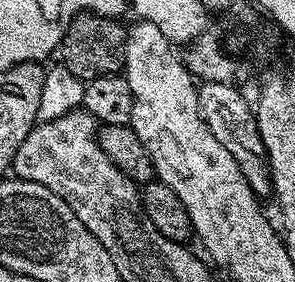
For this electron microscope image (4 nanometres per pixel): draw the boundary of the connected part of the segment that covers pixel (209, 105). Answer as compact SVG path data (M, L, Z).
M204 82L198 88L199 111L201 117L207 123L211 135L231 151L235 163L239 163L239 171L243 171L243 179L251 186L258 198L268 198L273 191L273 183L269 179L269 163L265 156L265 148L261 142L261 136L257 130L257 118L254 106L237 90L236 84Z

